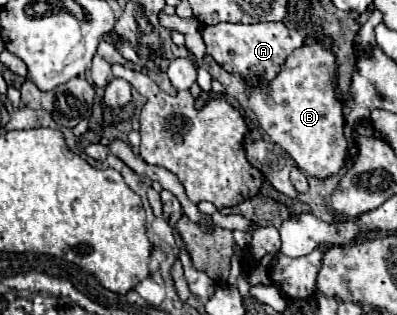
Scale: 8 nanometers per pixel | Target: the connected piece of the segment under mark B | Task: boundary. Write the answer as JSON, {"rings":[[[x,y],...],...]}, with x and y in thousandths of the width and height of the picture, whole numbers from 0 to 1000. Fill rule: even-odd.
{"rings":[[[811,124],[796,143],[766,143],[746,156],[720,200],[710,206],[710,225],[700,244],[660,270],[660,283],[635,283],[630,289],[630,346],[645,359],[655,403],[670,416],[670,429],[700,454],[720,486],[746,511],[746,524],[781,549],[786,562],[816,568],[856,543],[866,530],[872,505],[872,435],[866,435],[866,365],[861,365],[861,327],[851,321],[846,302],[846,187],[831,162],[831,130],[836,124]]]}

